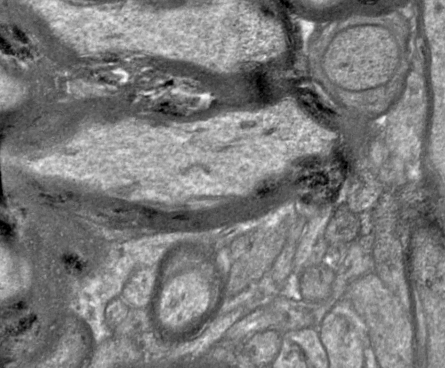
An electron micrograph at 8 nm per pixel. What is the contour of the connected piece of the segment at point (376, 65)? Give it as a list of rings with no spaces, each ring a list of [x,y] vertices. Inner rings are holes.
[[[356,25],[340,31],[328,45],[322,67],[327,77],[348,90],[365,90],[387,83],[400,62],[395,35],[380,25]]]

